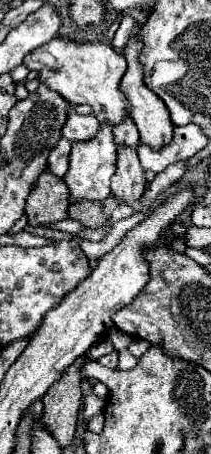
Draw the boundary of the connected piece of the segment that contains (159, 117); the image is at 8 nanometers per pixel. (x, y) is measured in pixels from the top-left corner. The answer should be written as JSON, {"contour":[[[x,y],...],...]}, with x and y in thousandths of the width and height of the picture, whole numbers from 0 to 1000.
{"contour":[[[649,62],[649,75],[630,75],[583,110],[583,123],[602,128],[602,159],[573,176],[573,198],[583,207],[602,211],[602,225],[611,225],[611,247],[621,247],[621,260],[640,264],[649,282],[659,282],[659,295],[668,295],[668,308],[697,313],[706,322],[782,322],[791,313],[810,313],[820,304],[820,269],[801,264],[801,242],[791,233],[773,233],[773,220],[754,220],[678,181],[678,145],[659,137],[659,119],[678,110],[678,93],[659,88],[659,62]]]}

